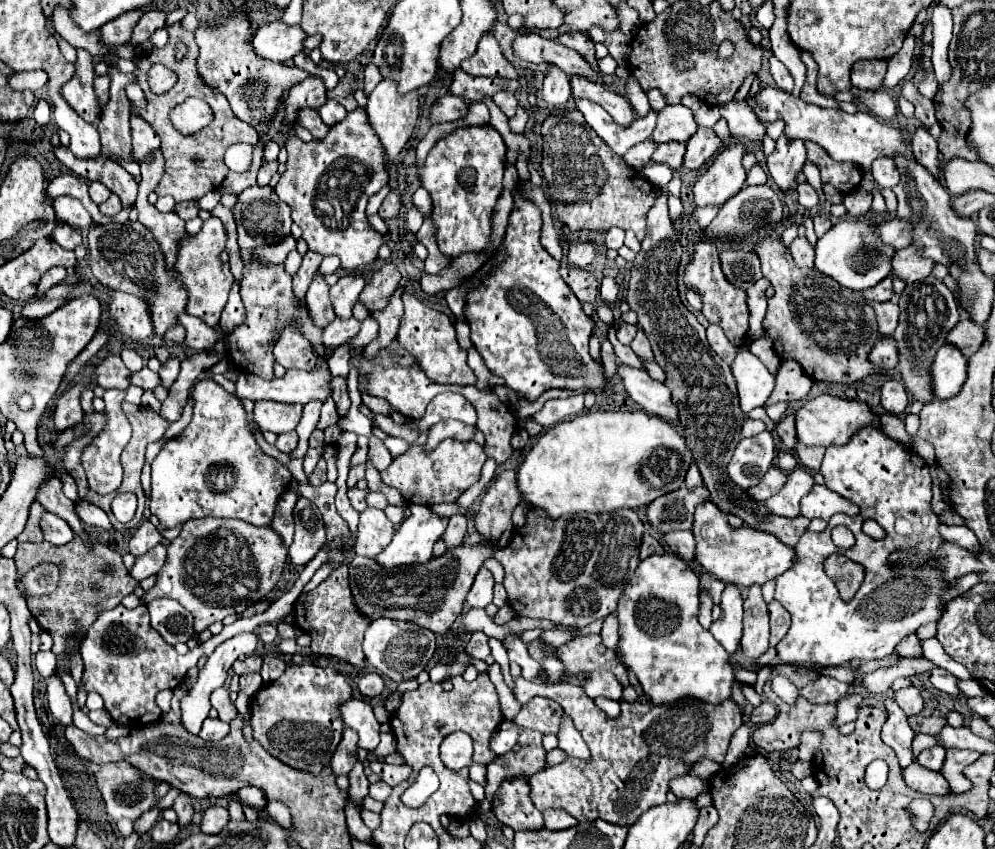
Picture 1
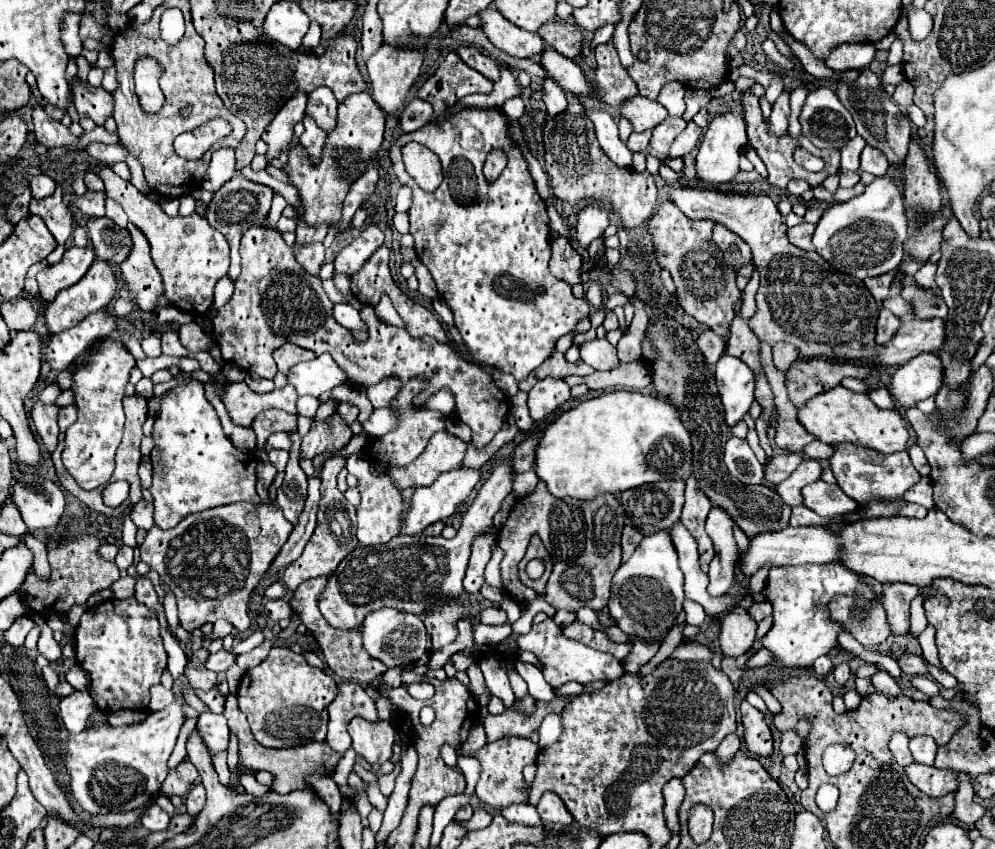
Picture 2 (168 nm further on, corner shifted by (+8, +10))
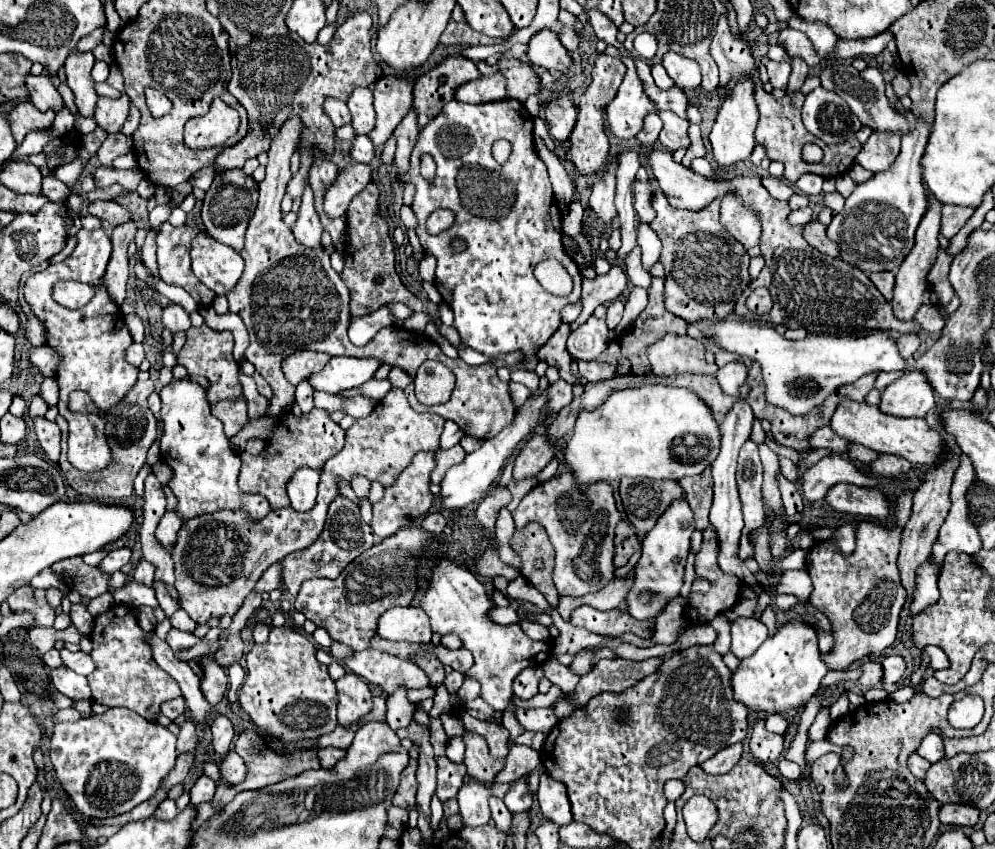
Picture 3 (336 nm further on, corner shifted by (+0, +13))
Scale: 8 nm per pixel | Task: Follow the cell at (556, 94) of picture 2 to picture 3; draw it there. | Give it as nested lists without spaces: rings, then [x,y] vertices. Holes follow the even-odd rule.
[[[560,96],[552,102],[548,102],[544,112],[546,112],[546,122],[548,122],[550,134],[558,142],[568,142],[570,132],[576,124],[576,106],[572,104],[572,100],[568,96]]]

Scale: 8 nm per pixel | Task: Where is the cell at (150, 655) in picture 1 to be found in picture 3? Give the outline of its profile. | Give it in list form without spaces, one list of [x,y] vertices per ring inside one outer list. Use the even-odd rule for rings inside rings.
[[[116,604],[106,614],[98,616],[94,620],[94,630],[90,634],[90,640],[92,640],[92,652],[90,654],[96,662],[96,670],[88,676],[88,682],[90,682],[90,688],[92,688],[92,700],[94,702],[106,704],[110,708],[114,708],[114,706],[130,708],[130,710],[138,712],[142,718],[146,718],[148,722],[152,722],[160,714],[160,706],[164,702],[168,702],[168,698],[180,696],[180,686],[170,674],[166,674],[164,670],[160,670],[160,666],[156,666],[152,652],[148,650],[148,644],[144,642],[144,634],[150,634],[150,632],[144,632],[138,626],[134,610],[130,610],[124,604]]]

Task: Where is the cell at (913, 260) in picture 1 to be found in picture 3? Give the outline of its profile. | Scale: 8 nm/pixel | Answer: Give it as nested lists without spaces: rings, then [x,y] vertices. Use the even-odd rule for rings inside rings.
[[[942,206],[942,234],[950,240],[958,234],[958,230],[968,222],[968,218],[974,214],[974,208],[966,206]]]

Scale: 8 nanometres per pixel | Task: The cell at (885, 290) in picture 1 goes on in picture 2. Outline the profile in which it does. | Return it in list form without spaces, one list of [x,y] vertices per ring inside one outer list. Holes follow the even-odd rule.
[[[886,273],[886,275],[880,275],[880,277],[872,277],[872,279],[864,279],[864,285],[868,287],[868,291],[872,293],[872,297],[880,303],[888,297],[890,293],[890,283],[892,283],[892,273]]]

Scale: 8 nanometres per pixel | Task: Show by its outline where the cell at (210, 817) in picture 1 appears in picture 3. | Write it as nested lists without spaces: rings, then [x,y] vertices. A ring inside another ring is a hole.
[[[200,776],[196,784],[190,788],[190,802],[192,806],[200,806],[202,802],[210,802],[216,792],[216,782],[208,776]]]

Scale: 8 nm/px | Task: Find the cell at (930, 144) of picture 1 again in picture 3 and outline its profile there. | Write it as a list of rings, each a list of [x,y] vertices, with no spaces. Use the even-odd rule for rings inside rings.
[[[930,196],[930,206],[928,206],[928,214],[922,218],[918,230],[916,230],[916,244],[910,250],[910,254],[904,258],[904,262],[900,264],[900,270],[896,274],[896,284],[894,284],[894,314],[900,320],[914,320],[918,308],[924,304],[924,290],[926,290],[926,274],[932,268],[932,262],[936,260],[936,252],[940,248],[938,244],[938,234],[940,234],[940,210],[942,204],[936,202],[936,198]]]

